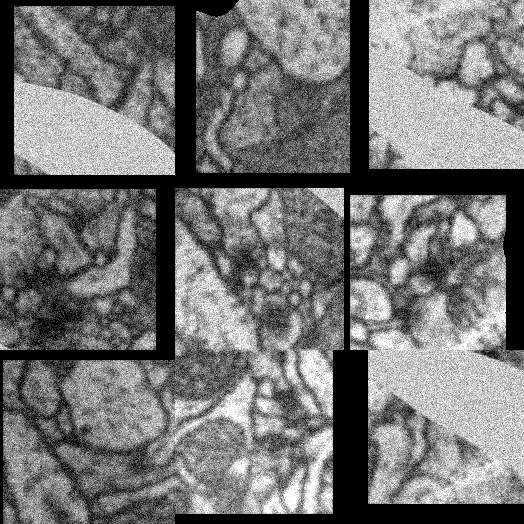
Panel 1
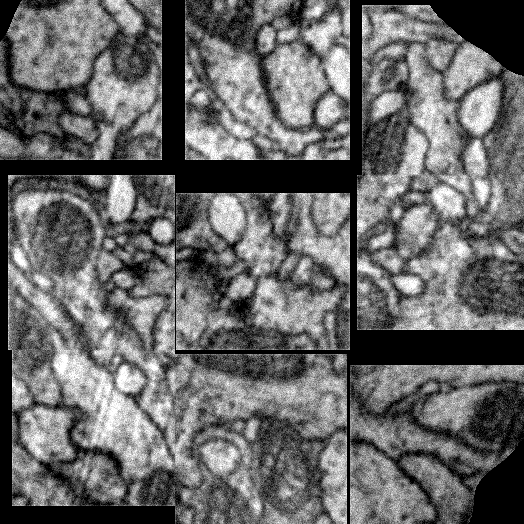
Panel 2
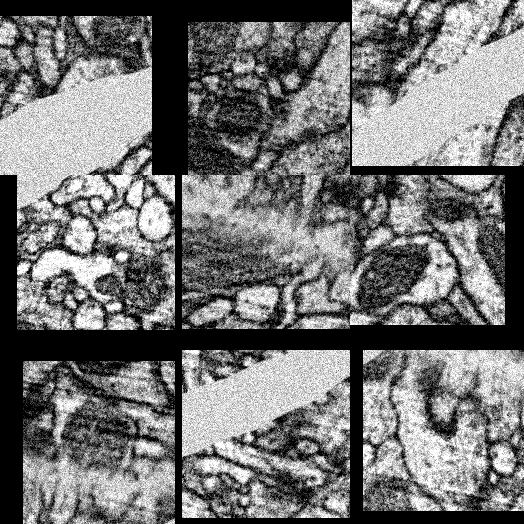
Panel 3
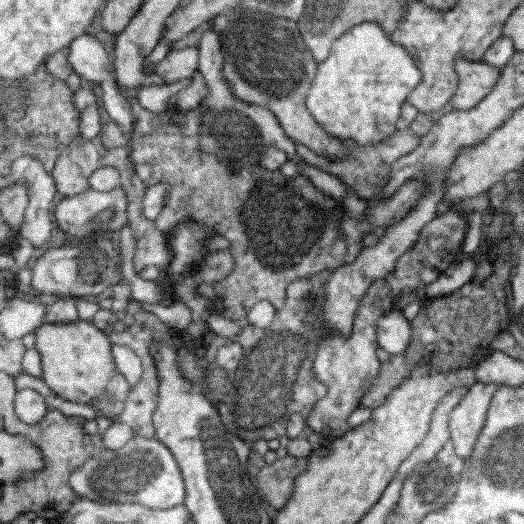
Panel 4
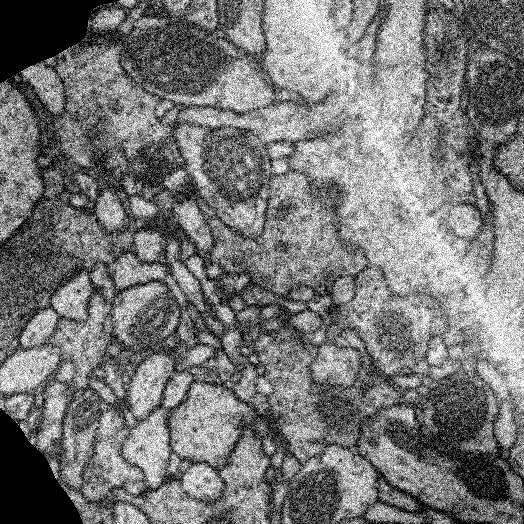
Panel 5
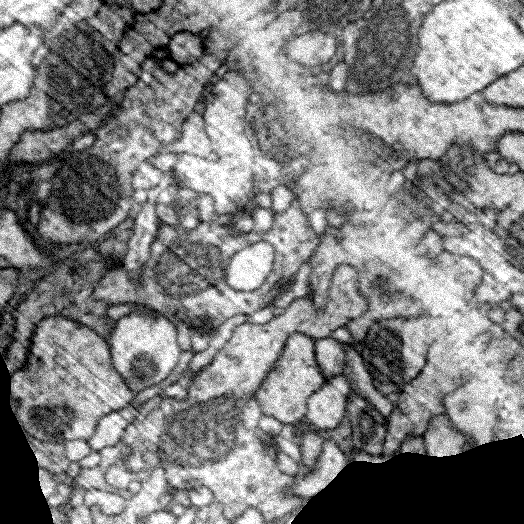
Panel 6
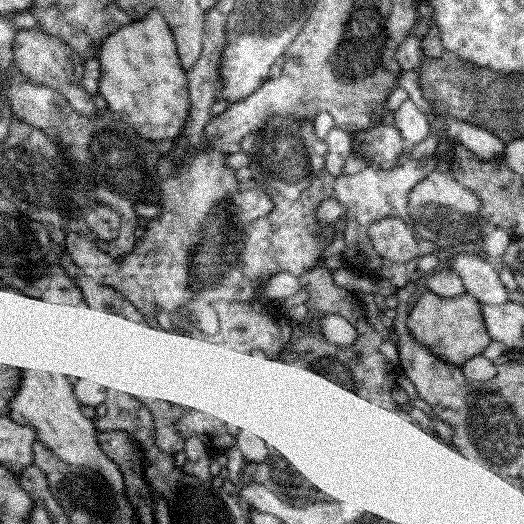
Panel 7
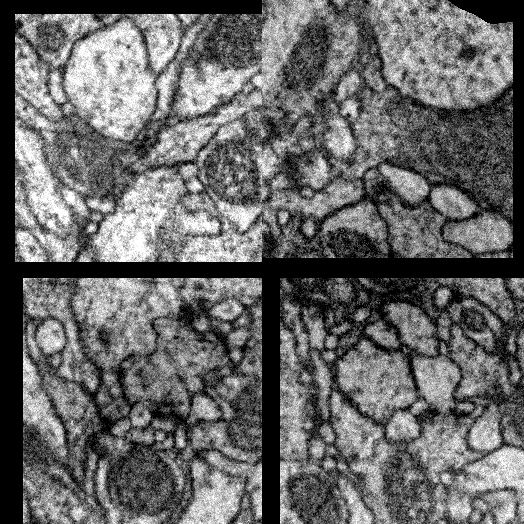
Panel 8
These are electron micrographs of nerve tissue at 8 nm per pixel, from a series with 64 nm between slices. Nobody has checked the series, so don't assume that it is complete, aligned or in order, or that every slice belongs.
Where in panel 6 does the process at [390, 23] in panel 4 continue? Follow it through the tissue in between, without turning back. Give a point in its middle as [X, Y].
[523, 85]

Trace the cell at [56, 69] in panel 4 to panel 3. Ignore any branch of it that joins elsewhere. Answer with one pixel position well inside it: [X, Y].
[263, 194]

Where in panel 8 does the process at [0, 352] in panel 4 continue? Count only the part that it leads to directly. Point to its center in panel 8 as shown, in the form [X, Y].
[485, 374]

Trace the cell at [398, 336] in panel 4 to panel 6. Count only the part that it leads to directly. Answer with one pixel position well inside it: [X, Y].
[183, 48]

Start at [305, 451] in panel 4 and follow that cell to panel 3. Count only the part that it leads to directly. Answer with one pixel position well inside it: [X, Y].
[251, 82]

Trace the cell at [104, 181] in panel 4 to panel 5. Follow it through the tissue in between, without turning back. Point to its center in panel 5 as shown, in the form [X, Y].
[149, 243]

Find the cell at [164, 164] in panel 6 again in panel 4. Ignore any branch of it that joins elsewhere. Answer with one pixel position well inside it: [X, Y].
[296, 425]

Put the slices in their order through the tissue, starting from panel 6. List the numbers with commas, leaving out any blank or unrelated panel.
6, 2, 7, 8, 5, 3, 1, 4

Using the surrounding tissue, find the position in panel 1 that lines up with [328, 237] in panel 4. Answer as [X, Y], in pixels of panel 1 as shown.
[128, 37]

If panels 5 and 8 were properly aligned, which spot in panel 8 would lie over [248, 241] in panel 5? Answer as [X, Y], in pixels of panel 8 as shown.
[251, 235]

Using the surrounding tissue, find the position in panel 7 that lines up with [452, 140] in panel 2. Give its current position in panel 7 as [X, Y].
[489, 167]

